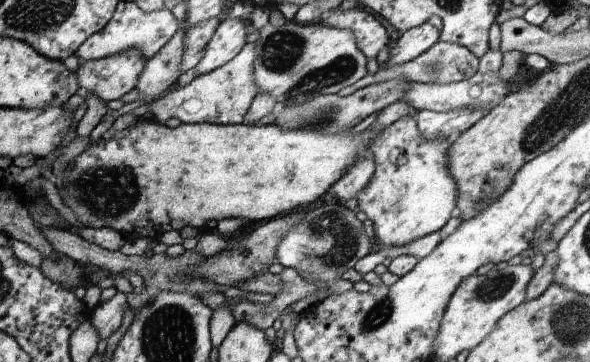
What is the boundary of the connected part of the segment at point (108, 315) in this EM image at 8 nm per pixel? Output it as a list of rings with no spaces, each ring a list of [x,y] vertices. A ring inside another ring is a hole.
[[[117,292],[113,298],[98,304],[92,310],[91,324],[99,335],[99,341],[108,339],[122,326],[122,315],[127,306],[126,294]]]

